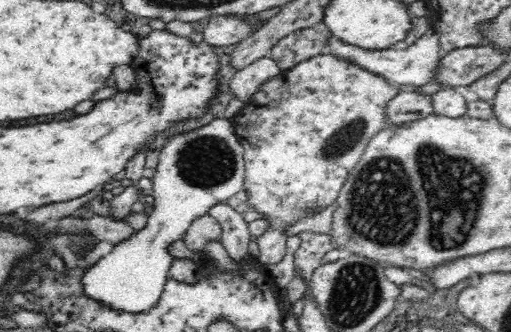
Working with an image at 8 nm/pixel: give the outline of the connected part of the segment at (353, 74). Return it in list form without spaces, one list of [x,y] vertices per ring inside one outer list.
[[[322,53],[321,55],[311,57],[303,63],[299,63],[297,67],[293,67],[293,70],[287,71],[285,73],[280,73],[279,76],[271,81],[267,81],[259,93],[253,95],[253,99],[246,106],[243,107],[241,113],[231,117],[231,121],[234,125],[234,132],[239,137],[239,142],[244,147],[244,158],[245,158],[245,177],[244,177],[244,189],[247,194],[247,203],[253,208],[253,211],[257,211],[264,215],[265,220],[269,223],[267,230],[257,238],[256,242],[259,247],[259,258],[263,265],[273,263],[281,263],[283,257],[285,257],[285,243],[287,235],[285,234],[285,227],[292,225],[295,221],[303,218],[305,215],[305,210],[312,208],[319,204],[319,206],[329,206],[332,201],[336,199],[341,191],[349,173],[355,169],[355,165],[359,163],[359,160],[364,154],[365,148],[367,147],[368,141],[379,133],[382,129],[385,129],[386,117],[385,117],[385,106],[388,101],[391,101],[398,93],[398,88],[395,84],[387,83],[385,79],[369,73],[364,69],[359,69],[354,67],[352,63],[346,63],[346,61],[339,61],[336,57],[328,55],[327,53]]]

